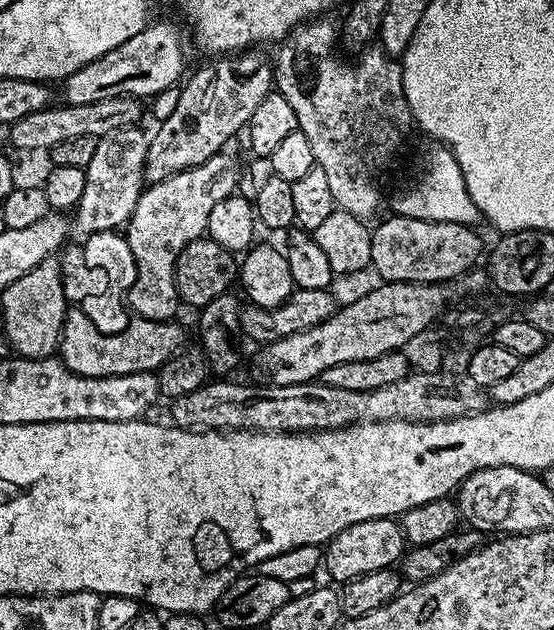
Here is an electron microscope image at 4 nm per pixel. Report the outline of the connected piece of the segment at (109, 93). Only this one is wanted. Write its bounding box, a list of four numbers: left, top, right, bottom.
[63,22,184,105]

